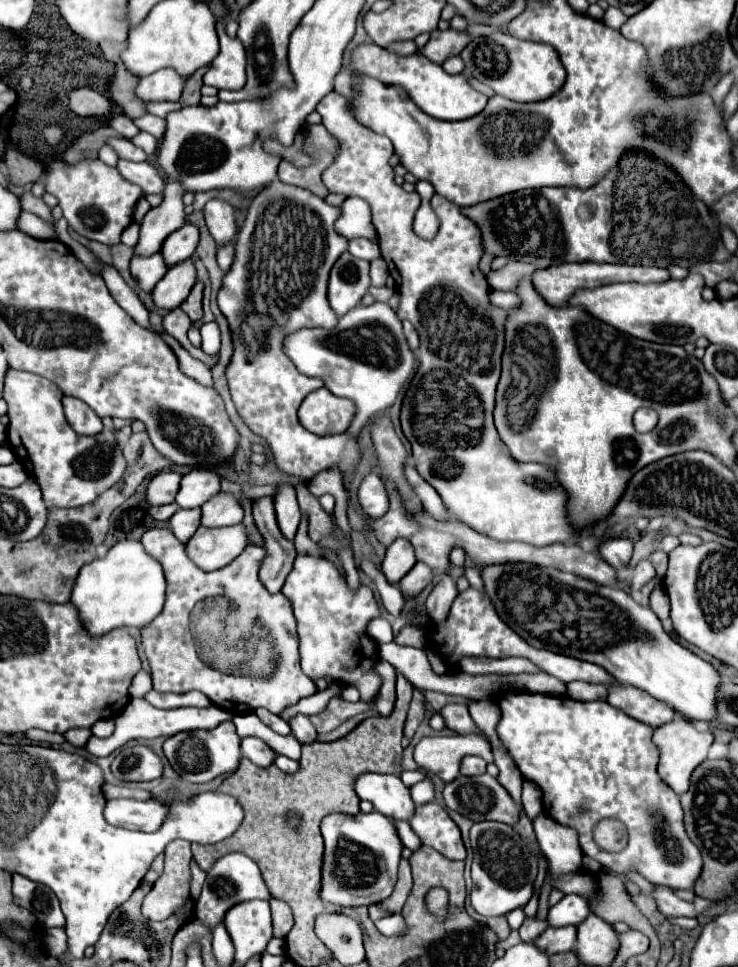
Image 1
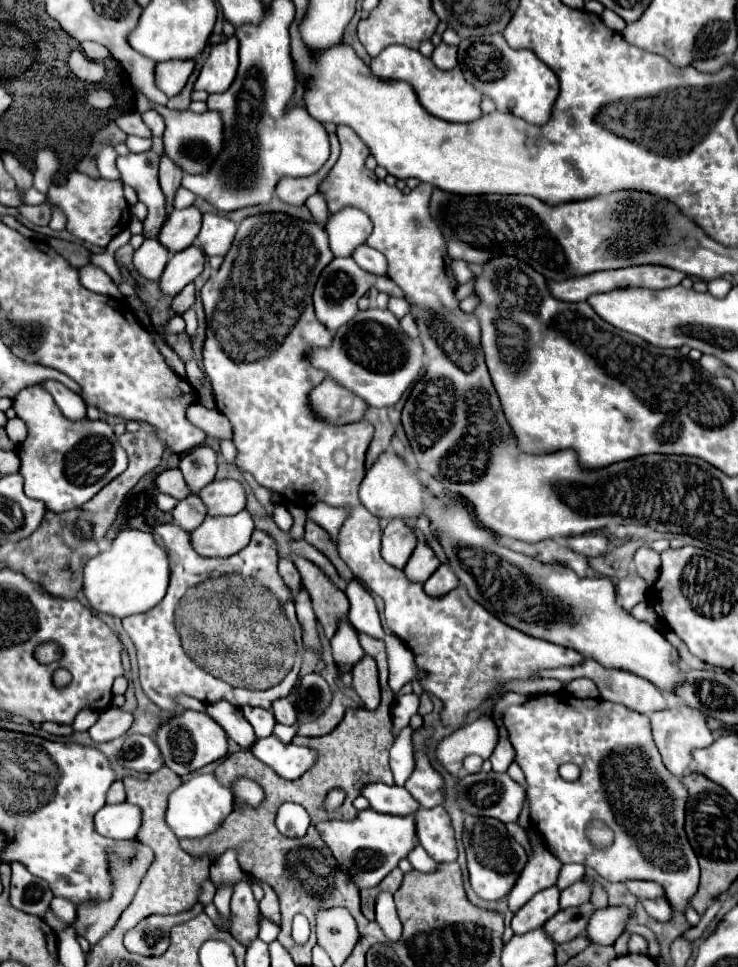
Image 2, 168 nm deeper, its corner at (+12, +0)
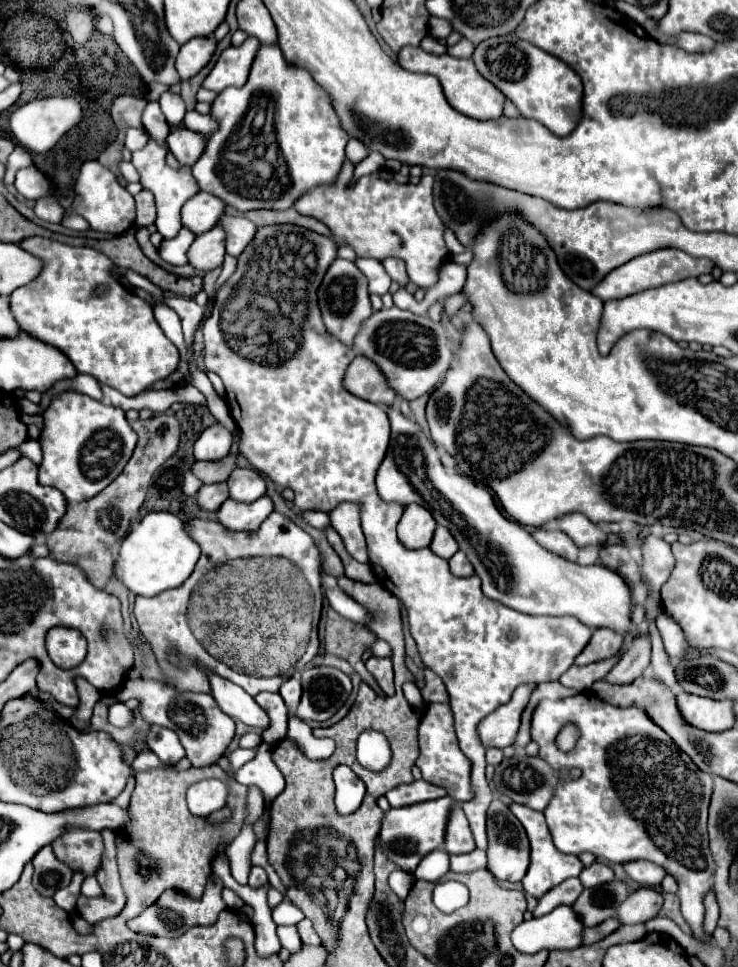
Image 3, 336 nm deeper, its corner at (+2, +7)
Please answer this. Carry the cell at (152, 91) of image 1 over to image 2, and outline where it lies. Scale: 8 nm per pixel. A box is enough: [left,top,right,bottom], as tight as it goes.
[156,60,196,96]

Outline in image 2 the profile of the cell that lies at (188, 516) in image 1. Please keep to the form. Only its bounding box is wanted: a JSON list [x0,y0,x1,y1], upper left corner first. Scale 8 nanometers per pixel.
[172,494,206,532]

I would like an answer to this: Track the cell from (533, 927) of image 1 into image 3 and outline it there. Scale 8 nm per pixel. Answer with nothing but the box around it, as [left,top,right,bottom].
[532,879,584,917]

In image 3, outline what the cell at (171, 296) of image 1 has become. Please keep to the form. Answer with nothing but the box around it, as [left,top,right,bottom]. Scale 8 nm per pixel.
[188,225,226,273]

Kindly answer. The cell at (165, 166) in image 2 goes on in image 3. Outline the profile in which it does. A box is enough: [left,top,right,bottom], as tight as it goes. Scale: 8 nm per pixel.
[168,127,206,165]

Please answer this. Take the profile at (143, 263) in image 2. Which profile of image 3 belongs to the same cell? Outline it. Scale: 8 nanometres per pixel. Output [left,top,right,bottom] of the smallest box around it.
[158,229,196,265]

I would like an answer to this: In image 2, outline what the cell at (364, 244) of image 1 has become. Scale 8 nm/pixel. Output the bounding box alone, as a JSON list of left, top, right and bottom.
[352,244,388,276]

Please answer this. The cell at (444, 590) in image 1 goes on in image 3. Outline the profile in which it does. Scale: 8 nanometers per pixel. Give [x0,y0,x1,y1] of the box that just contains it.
[448,551,474,577]

